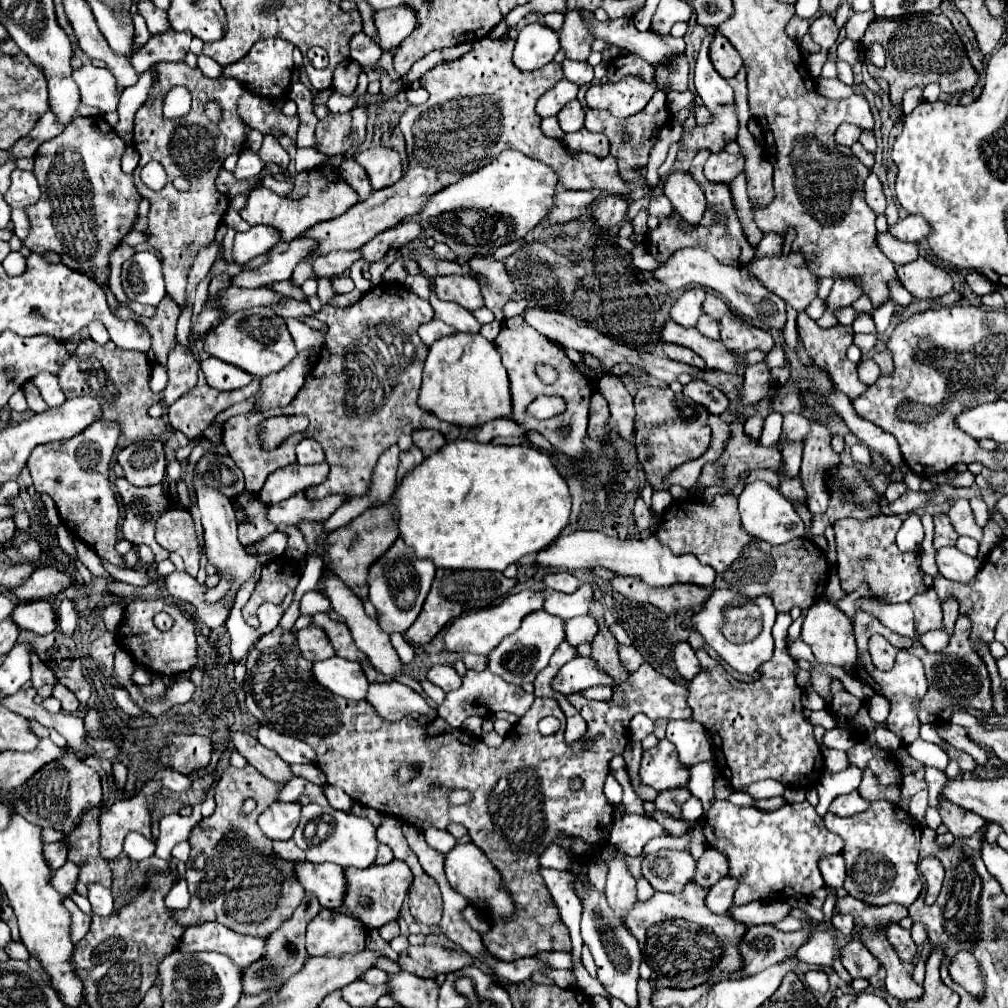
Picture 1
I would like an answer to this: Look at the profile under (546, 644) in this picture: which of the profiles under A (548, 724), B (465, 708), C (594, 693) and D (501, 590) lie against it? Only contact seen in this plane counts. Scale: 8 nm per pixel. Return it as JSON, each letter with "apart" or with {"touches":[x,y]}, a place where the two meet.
{"A":"apart","B":{"touches":[502,678]},"C":"apart","D":"apart"}

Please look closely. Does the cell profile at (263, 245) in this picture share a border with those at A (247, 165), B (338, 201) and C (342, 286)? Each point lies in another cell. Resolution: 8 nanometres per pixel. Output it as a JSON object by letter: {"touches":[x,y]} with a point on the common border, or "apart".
{"A":"apart","B":{"touches":[270,227]},"C":"apart"}

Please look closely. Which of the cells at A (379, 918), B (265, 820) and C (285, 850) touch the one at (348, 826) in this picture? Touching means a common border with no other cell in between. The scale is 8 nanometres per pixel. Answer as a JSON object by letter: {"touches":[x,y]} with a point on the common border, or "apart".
{"A":{"touches":[359,867]},"B":{"touches":[298,821]},"C":{"touches":[299,847]}}

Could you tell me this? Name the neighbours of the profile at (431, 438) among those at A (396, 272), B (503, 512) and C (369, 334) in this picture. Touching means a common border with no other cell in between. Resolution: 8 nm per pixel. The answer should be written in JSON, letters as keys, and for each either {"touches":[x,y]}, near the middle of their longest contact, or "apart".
{"A":"apart","B":{"touches":[436,450]},"C":{"touches":[432,429]}}

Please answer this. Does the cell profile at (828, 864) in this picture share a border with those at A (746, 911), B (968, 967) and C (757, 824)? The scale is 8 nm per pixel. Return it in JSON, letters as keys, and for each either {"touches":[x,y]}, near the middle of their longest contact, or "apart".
{"A":"apart","B":"apart","C":{"touches":[820,870]}}

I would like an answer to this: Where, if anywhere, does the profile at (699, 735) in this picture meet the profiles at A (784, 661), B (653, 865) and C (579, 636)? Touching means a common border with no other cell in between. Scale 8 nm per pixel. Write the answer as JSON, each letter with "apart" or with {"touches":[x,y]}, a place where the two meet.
{"A":{"touches":[708,733]},"B":"apart","C":"apart"}

